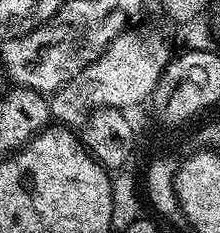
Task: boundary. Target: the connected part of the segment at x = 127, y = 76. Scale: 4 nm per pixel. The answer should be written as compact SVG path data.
M120 34L105 48L103 54L92 61L74 80L70 80L48 98L49 115L65 128L82 128L88 117L98 108L118 108L127 111L128 106L147 103L152 97L160 73L168 67L170 54L160 50L160 38L156 34Z

